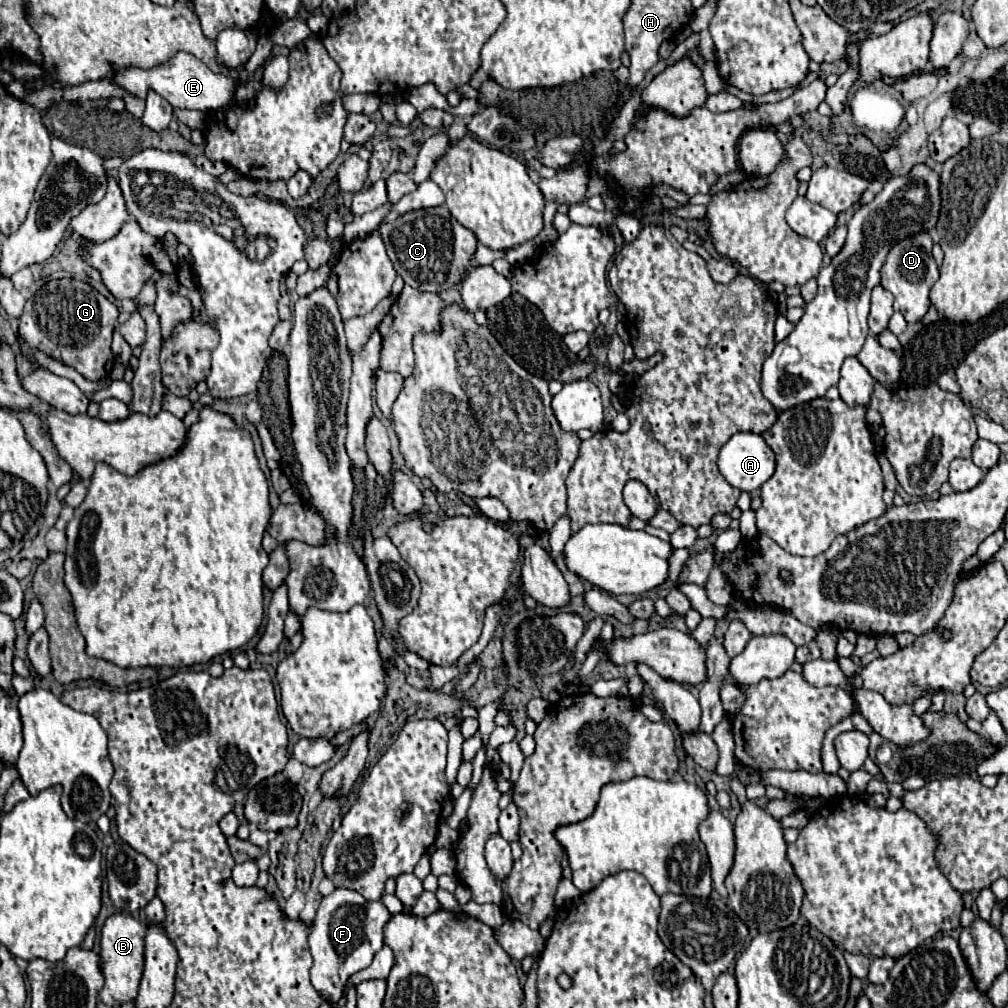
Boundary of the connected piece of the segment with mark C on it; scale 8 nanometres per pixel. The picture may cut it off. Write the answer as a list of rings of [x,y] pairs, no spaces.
[[[436,206],[428,210],[414,210],[412,214],[400,216],[396,222],[382,224],[378,228],[388,256],[396,272],[404,282],[416,290],[424,292],[444,292],[452,290],[466,278],[470,270],[472,254],[476,252],[476,236],[464,228],[446,206]]]

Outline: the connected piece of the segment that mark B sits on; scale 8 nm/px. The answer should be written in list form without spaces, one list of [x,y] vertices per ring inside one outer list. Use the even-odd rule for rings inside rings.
[[[112,914],[104,928],[100,938],[100,970],[104,976],[104,988],[98,992],[98,998],[106,1006],[120,1006],[124,1002],[132,1002],[138,994],[142,968],[144,968],[144,936],[146,936],[146,924],[132,918],[130,914]]]

